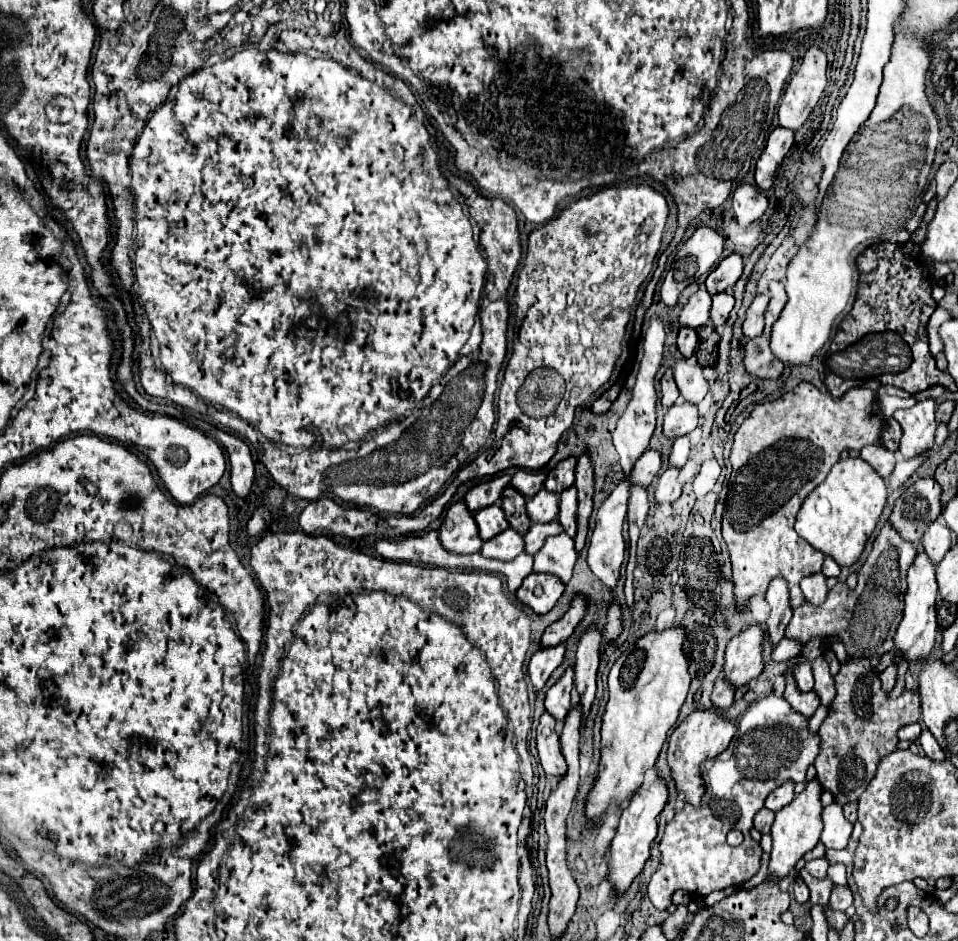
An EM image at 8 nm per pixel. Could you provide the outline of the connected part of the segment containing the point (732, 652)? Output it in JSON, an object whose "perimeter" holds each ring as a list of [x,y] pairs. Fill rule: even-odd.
{"perimeter":[[[755,624],[729,640],[725,652],[725,678],[731,684],[743,686],[763,672],[763,636],[763,628]]]}

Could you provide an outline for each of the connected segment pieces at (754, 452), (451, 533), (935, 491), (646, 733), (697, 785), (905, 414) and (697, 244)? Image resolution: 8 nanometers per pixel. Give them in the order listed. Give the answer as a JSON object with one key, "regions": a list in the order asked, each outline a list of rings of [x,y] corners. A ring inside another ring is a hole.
{"regions":[[[[801,382],[779,398],[753,408],[735,434],[729,458],[733,472],[723,512],[723,540],[731,554],[739,604],[755,594],[765,594],[773,576],[787,578],[793,608],[805,602],[799,582],[803,576],[821,572],[825,556],[793,530],[795,516],[803,500],[831,472],[843,450],[861,450],[867,444],[881,446],[885,422],[877,394],[871,388],[853,388],[833,400],[813,384]]],[[[457,502],[447,510],[439,536],[441,544],[455,554],[475,554],[481,550],[483,544],[473,512],[467,508],[465,502]]],[[[921,478],[899,496],[889,520],[905,540],[921,542],[925,524],[941,514],[941,492],[933,478]]],[[[683,626],[665,628],[663,632],[647,632],[617,658],[609,672],[609,702],[601,728],[603,748],[599,774],[585,808],[585,814],[593,824],[601,814],[605,814],[611,800],[625,804],[643,784],[643,774],[655,764],[667,732],[677,722],[691,684],[687,658],[683,654],[683,640]]],[[[713,708],[695,710],[673,730],[671,740],[669,740],[669,750],[667,750],[667,762],[671,766],[677,790],[685,792],[685,800],[689,804],[701,804],[701,796],[705,792],[705,782],[703,782],[701,772],[699,772],[701,762],[723,752],[729,746],[735,732],[737,732],[737,722],[727,718],[721,712],[713,710]]],[[[927,398],[923,402],[917,402],[913,408],[895,410],[893,418],[903,428],[899,444],[899,452],[903,454],[903,458],[913,458],[935,446],[935,408],[935,400]]],[[[707,226],[695,230],[695,234],[677,250],[675,260],[663,280],[661,302],[665,306],[673,308],[679,294],[701,274],[711,270],[711,266],[721,258],[723,242],[723,236]]]]}

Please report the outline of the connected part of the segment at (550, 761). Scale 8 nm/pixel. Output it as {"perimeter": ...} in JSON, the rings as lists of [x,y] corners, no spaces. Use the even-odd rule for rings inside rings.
{"perimeter":[[[547,712],[541,716],[541,722],[537,726],[537,750],[547,778],[563,778],[567,772],[567,764],[561,754],[557,722]]]}

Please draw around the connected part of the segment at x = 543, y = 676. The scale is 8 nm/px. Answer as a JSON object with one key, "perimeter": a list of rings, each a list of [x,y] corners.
{"perimeter":[[[557,644],[553,648],[539,648],[529,662],[529,678],[537,690],[541,690],[551,676],[551,672],[563,662],[565,644]]]}

